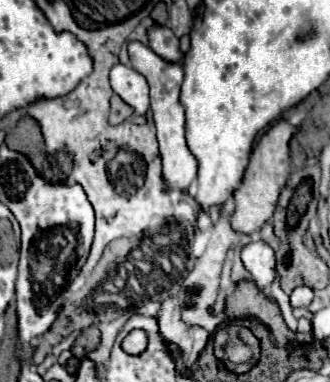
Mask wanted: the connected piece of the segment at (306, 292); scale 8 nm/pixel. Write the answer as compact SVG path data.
M297 287L291 293L291 307L309 307L313 301L313 291L309 287Z

